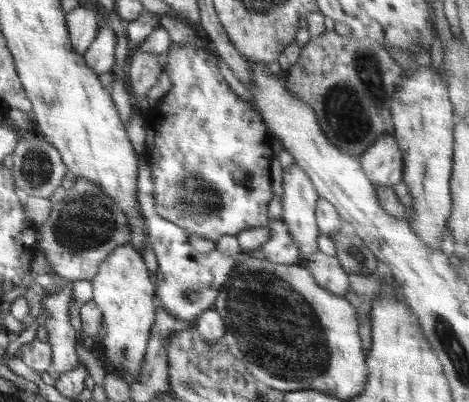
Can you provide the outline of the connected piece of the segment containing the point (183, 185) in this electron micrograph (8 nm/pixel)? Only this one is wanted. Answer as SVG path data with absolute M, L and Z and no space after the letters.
M172 42L167 50L168 60L162 68L163 71L168 74L172 86L170 90L165 93L165 96L158 101L158 104L149 110L149 118L147 118L145 122L147 134L144 155L148 158L151 167L153 194L155 197L154 213L164 220L178 225L178 227L186 233L187 237L190 237L190 234L194 234L196 237L202 237L202 239L210 239L210 241L214 243L216 243L222 235L236 235L248 229L268 226L270 217L267 203L272 201L274 197L270 173L270 162L274 158L274 154L272 150L272 137L269 135L269 131L260 113L254 110L248 102L242 100L240 96L230 89L228 82L224 80L224 76L222 76L220 72L220 63L218 63L216 56L214 56L212 52L209 52L206 48L198 47L196 44L191 44L190 42Z

